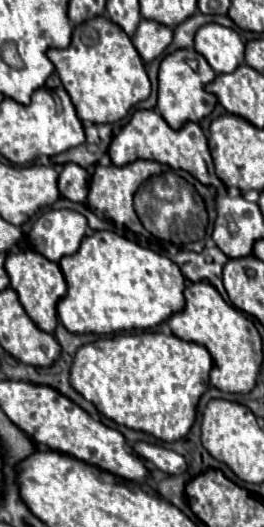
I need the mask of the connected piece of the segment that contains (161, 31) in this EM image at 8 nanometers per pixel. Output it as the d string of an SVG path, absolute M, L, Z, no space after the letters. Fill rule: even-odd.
M141 19L137 31L131 39L133 39L133 45L139 51L141 59L145 63L149 63L155 57L159 57L165 51L165 47L171 43L173 29L163 23L151 21L151 19Z

